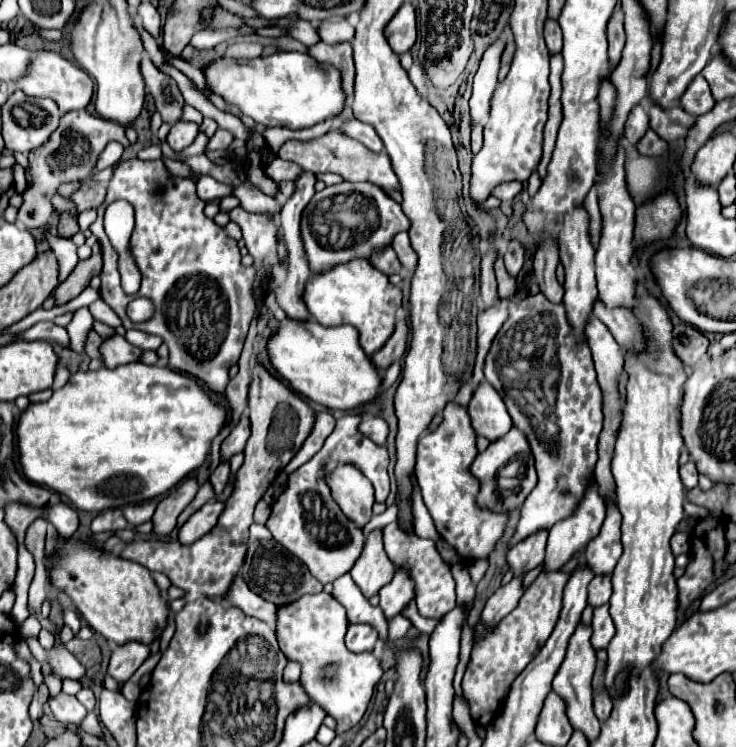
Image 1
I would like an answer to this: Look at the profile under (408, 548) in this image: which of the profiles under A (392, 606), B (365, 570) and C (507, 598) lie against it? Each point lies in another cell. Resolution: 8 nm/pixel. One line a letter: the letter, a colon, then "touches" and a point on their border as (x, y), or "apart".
A: touches (410, 579)
B: touches (385, 551)
C: apart

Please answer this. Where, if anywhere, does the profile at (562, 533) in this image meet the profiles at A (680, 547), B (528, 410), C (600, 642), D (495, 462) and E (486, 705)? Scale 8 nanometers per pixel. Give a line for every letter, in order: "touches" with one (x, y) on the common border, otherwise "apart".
A: apart
B: touches (576, 508)
C: apart
D: apart
E: touches (551, 572)

